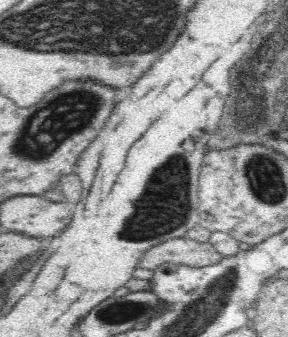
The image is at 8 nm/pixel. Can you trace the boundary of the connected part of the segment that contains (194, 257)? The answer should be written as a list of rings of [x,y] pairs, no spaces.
[[[204,236],[174,238],[158,244],[154,250],[146,250],[146,254],[141,257],[140,266],[146,270],[155,271],[162,264],[202,268],[206,265],[216,264],[221,259],[221,256]]]

